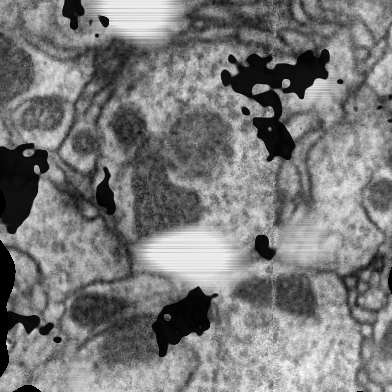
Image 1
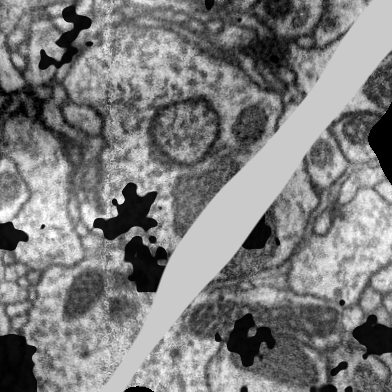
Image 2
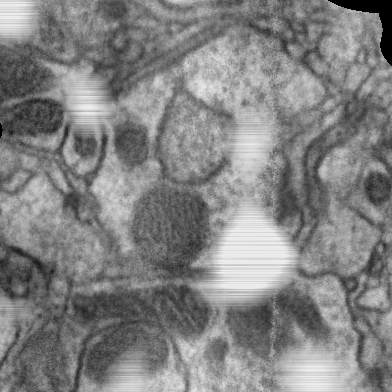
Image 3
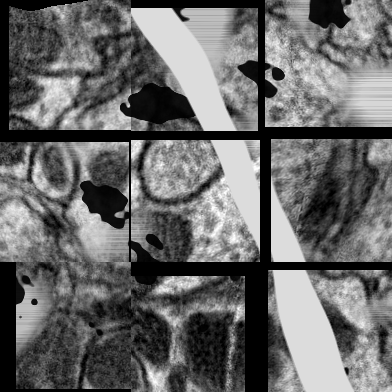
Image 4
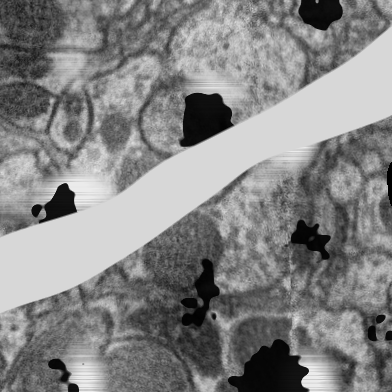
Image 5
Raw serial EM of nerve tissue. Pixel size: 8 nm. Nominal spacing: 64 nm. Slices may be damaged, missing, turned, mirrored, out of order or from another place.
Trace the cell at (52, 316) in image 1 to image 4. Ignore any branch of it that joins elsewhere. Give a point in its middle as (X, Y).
(64, 282)

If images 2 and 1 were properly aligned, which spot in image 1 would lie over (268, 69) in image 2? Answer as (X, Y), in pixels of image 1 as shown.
(117, 75)

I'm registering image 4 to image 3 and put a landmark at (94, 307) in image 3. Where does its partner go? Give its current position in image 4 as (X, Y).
(95, 312)

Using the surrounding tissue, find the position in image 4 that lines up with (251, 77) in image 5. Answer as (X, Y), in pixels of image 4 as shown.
(291, 90)

